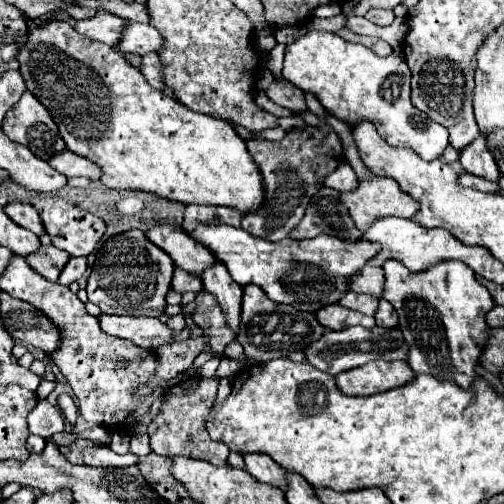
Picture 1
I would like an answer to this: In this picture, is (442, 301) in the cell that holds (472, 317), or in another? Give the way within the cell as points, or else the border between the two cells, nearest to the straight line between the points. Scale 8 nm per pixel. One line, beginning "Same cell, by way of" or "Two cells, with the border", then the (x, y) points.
Same cell, by way of (462, 302)

